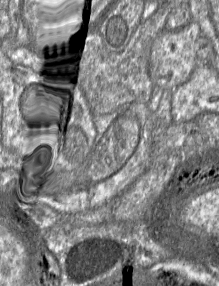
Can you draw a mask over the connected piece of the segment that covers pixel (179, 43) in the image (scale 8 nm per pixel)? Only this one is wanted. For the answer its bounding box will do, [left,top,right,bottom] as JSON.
[149,20,200,90]

